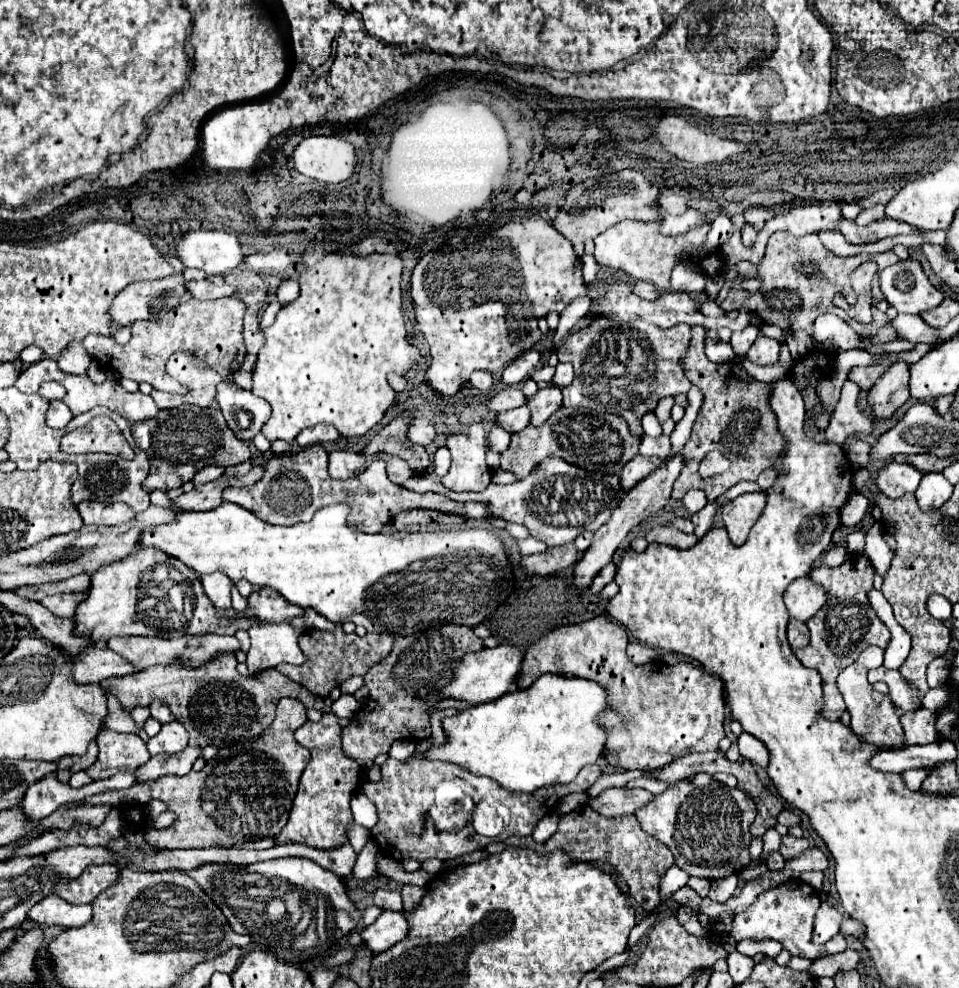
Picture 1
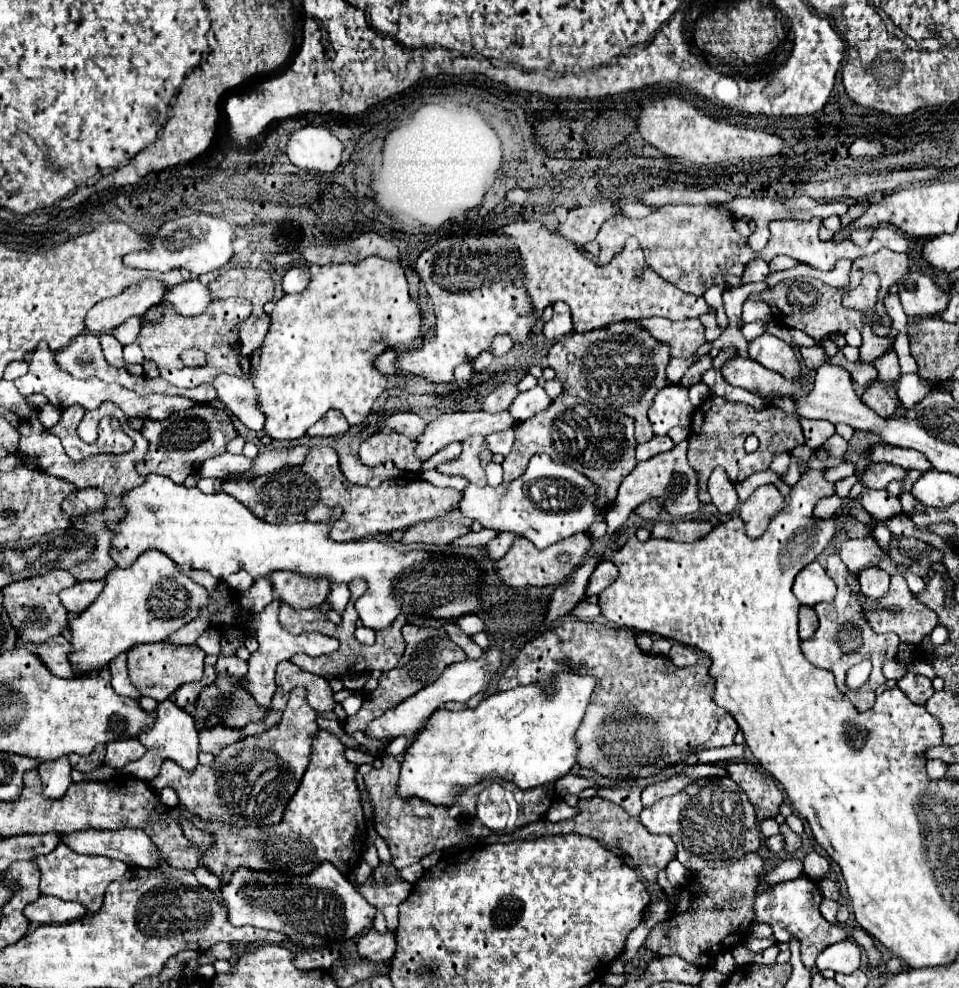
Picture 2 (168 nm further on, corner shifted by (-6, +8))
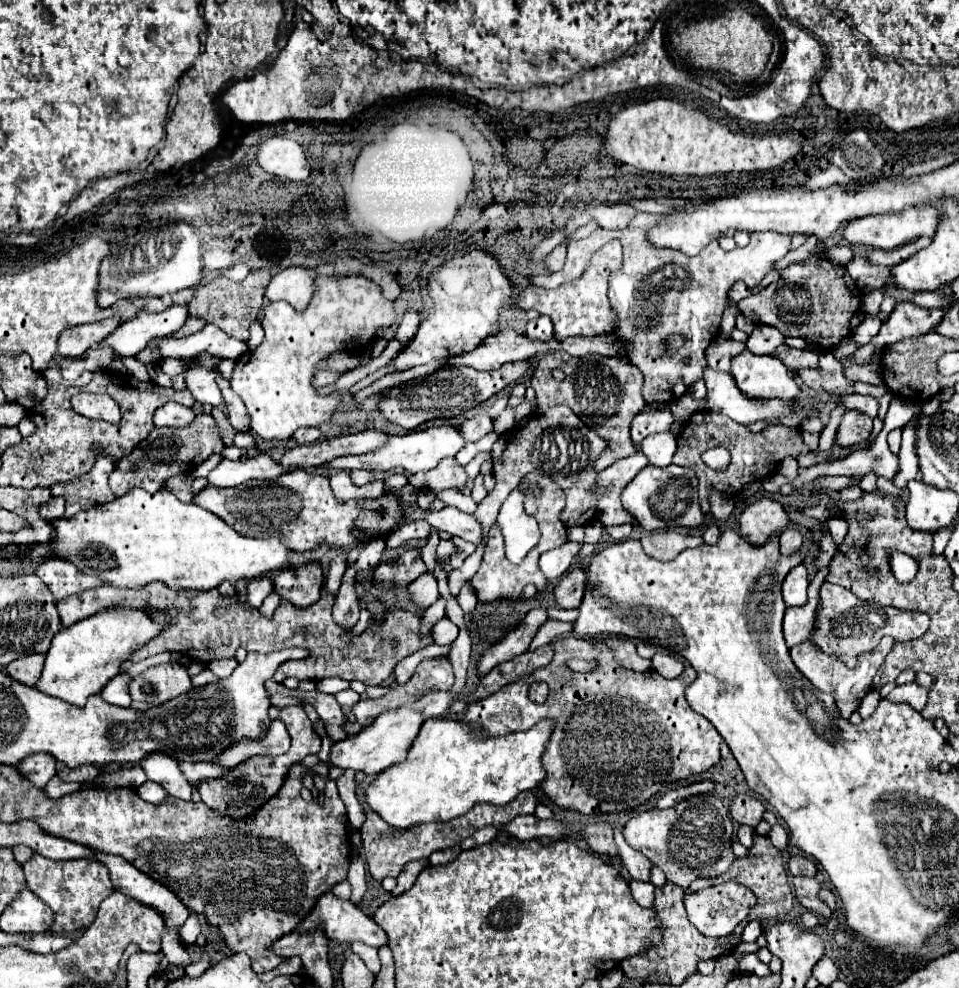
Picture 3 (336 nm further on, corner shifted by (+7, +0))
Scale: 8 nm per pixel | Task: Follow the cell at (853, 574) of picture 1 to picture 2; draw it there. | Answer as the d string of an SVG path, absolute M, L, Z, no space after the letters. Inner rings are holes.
M829 555L829 557L825 559L825 571L827 571L827 575L835 581L835 585L837 585L837 595L835 595L835 599L833 599L831 603L829 603L829 601L823 601L823 603L815 605L815 611L817 611L817 617L819 617L819 629L817 629L817 633L815 633L811 639L807 639L807 641L801 643L801 649L803 649L803 655L805 655L815 667L823 667L823 669L827 669L827 671L831 671L831 673L835 675L837 687L843 691L843 695L847 695L847 697L853 701L853 705L855 705L859 711L867 711L867 709L871 709L873 703L875 703L875 691L877 691L877 687L887 681L887 679L883 677L881 667L883 667L885 661L895 659L897 647L899 647L901 641L899 641L899 637L877 635L873 629L869 629L865 617L861 617L861 615L863 615L863 609L861 609L861 605L857 603L857 599L851 595L849 585L847 585L847 577L849 577L851 573L845 569L845 565L843 565L843 561L839 559L839 555ZM863 659L871 659L871 663L873 663L871 677L869 677L869 681L867 681L861 689L849 689L849 687L845 685L845 675L847 675L849 667L857 665L857 663L863 661Z

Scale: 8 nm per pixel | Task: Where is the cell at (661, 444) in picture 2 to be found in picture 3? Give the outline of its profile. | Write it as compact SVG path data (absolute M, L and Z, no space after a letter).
M636 451L634 455L624 457L622 461L616 461L614 465L606 467L600 473L596 483L600 499L596 509L598 509L598 519L606 527L622 525L622 523L634 525L634 517L630 517L630 513L626 513L620 503L620 493L646 465L648 465L648 457L642 451Z

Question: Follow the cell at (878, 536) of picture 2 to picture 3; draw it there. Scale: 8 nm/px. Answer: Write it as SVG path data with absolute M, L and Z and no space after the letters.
M912 425L904 427L902 433L902 449L898 453L900 457L900 471L894 477L894 485L898 489L904 489L908 485L908 481L918 479L918 461L916 461L916 453L914 453L914 445L916 445L916 437L914 437L914 429Z

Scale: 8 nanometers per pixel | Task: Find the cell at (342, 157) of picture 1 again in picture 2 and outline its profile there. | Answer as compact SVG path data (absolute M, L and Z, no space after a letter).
M303 127L289 137L285 153L299 169L329 173L339 167L343 145L323 127Z

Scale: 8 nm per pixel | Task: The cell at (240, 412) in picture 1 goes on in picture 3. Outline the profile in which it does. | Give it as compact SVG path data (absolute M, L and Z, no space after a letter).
M208 369L188 371L186 373L186 387L198 403L210 403L214 407L220 407L224 403L224 397L214 381L214 373Z

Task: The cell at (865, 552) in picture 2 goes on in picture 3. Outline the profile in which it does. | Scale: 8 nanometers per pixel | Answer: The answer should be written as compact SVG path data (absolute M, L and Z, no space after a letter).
M828 567L820 569L816 573L816 577L812 579L812 583L808 587L808 603L806 605L786 609L784 639L786 639L788 647L794 647L794 645L806 641L808 635L812 633L812 629L814 629L814 609L816 609L816 599L818 599L816 593L818 593L818 587L824 583L826 575L828 575Z

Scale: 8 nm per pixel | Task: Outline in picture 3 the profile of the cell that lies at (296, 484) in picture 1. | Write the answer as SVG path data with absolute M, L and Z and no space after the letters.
M296 469L270 481L256 479L228 489L208 485L194 497L194 503L222 517L240 535L278 537L292 551L312 551L322 543L336 547L354 547L354 543L360 543L354 537L354 531L364 533L364 537L380 537L382 533L392 533L402 517L406 517L406 513L416 507L418 495L420 489L414 489L408 483L400 493L392 493L388 497L384 495L384 505L374 511L370 503L362 499L352 499L348 503L336 501L328 485L328 477Z

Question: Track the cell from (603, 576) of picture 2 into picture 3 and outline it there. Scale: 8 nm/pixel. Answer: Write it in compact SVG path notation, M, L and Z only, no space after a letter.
M574 569L570 573L566 573L554 587L554 597L558 607L564 609L578 609L578 605L582 603L586 591L586 571L582 569Z

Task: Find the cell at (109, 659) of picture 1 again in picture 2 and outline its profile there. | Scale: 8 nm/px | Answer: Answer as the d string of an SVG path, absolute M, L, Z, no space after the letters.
M59 635L59 637L53 637L53 639L45 641L43 645L37 645L35 655L41 659L41 663L53 675L57 675L61 679L73 677L73 669L71 669L71 663L67 659L67 655L69 655L69 639L67 639L67 635Z

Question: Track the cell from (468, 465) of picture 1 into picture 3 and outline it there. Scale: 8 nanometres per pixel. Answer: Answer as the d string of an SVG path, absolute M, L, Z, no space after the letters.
M446 457L446 461L438 463L438 467L426 471L426 473L416 473L410 477L410 485L414 485L416 489L462 489L466 487L468 475L464 471L464 467L454 459L454 457Z

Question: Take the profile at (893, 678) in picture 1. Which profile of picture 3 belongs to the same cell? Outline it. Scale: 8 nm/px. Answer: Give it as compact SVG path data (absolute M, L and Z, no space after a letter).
M908 683L908 685L894 687L886 699L892 703L908 703L916 711L922 711L926 705L926 695L928 695L928 691L922 689L918 683Z

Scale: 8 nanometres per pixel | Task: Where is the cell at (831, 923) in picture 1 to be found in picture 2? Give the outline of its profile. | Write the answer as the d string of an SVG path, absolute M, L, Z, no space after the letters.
M823 899L821 901L821 915L829 921L829 923L835 923L835 915L837 915L837 909L839 909L839 903L837 901L831 901L831 899Z

